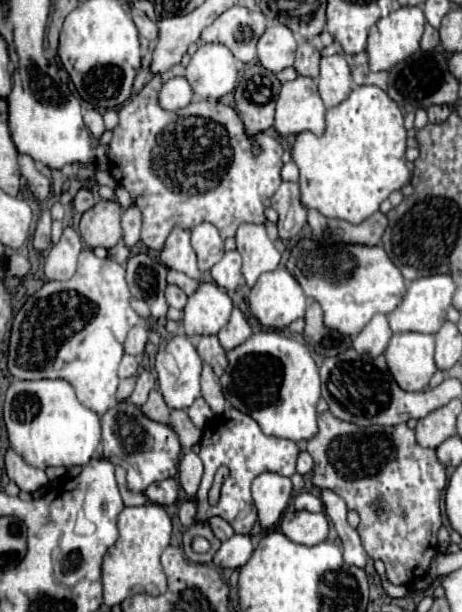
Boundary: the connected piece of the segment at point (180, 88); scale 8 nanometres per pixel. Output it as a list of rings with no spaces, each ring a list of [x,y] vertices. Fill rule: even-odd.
[[[184,77],[168,79],[158,93],[158,103],[164,111],[180,111],[190,101],[192,101],[192,87]]]

